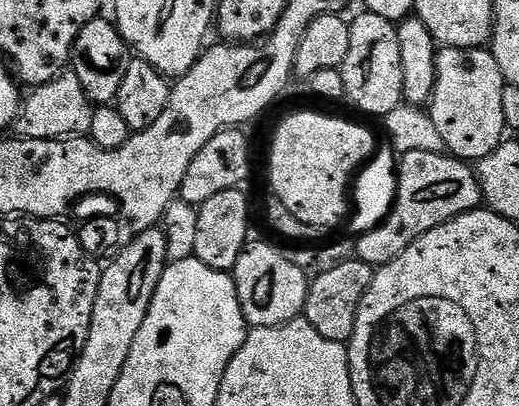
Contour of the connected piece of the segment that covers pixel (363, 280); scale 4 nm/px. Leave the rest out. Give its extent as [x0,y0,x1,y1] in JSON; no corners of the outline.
[303,258,374,345]

